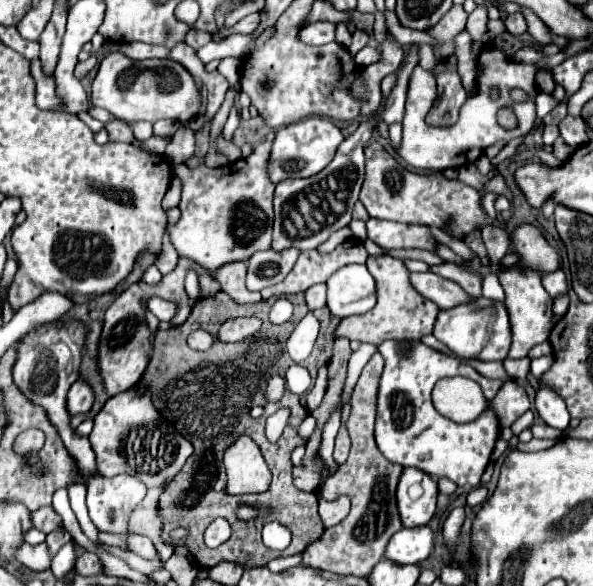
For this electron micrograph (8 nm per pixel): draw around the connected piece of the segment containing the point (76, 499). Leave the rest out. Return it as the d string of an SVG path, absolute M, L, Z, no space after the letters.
M72 482L68 486L68 494L70 494L70 506L72 506L72 510L74 510L78 522L82 526L82 530L84 530L84 534L90 540L94 540L94 542L100 544L98 530L96 530L96 526L92 526L92 520L88 518L88 510L86 510L86 486L78 484L78 482Z

